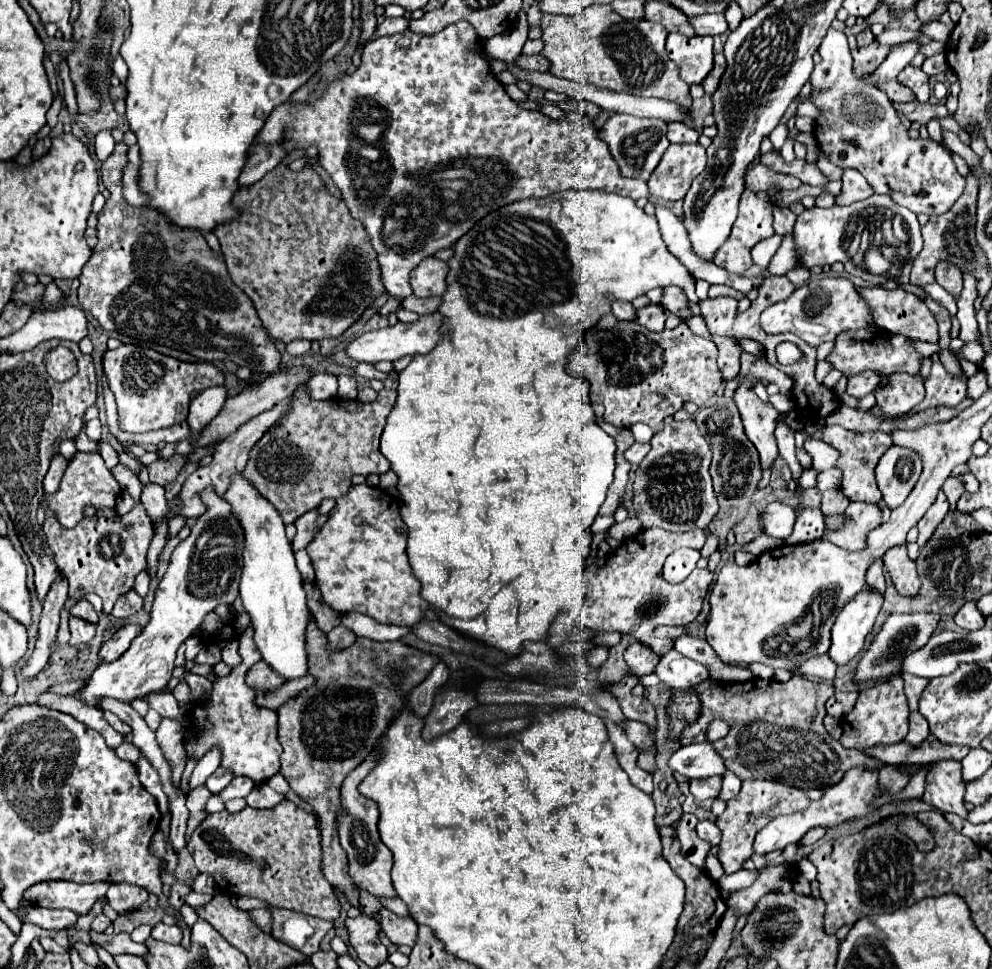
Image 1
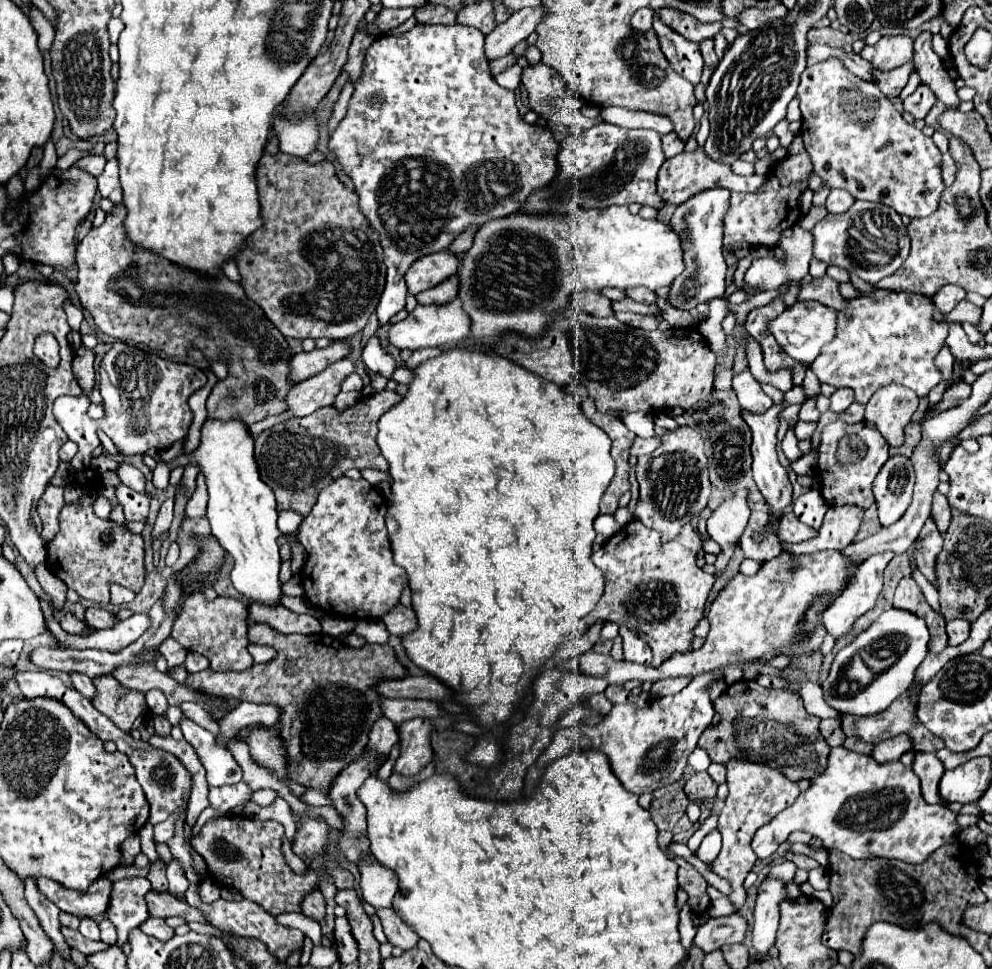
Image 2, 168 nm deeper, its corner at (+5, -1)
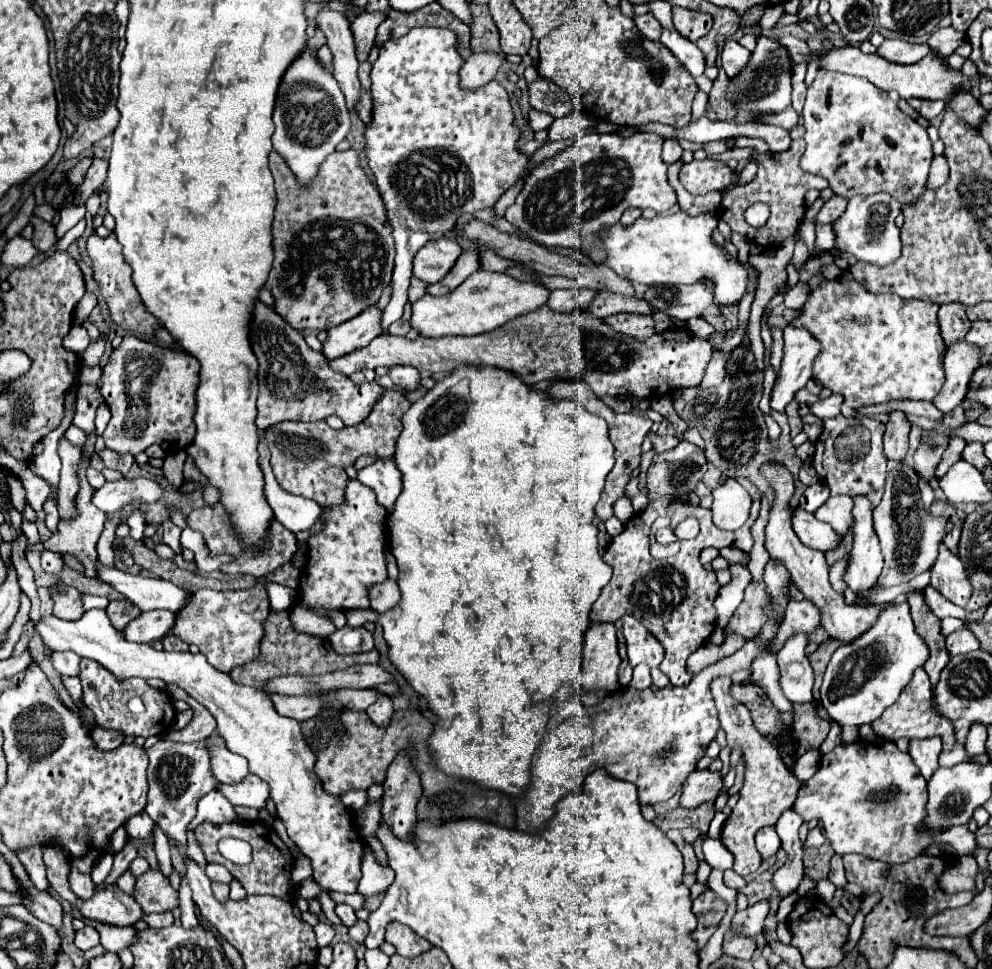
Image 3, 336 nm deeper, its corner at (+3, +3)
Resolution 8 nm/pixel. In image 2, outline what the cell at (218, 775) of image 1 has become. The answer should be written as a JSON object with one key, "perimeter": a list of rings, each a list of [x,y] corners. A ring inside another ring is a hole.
{"perimeter":[[[169,705],[165,711],[165,717],[171,725],[181,727],[185,739],[195,747],[195,751],[207,771],[209,787],[235,785],[241,781],[241,767],[237,765],[237,761],[233,759],[229,749],[215,745],[213,733],[199,727],[191,719],[187,719],[179,707]]]}

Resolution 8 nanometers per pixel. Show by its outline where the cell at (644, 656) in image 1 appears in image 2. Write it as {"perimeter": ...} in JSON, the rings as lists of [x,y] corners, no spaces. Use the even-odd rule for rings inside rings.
{"perimeter":[[[619,629],[619,635],[623,637],[623,653],[625,661],[651,665],[651,649],[637,633],[631,633],[629,629]]]}

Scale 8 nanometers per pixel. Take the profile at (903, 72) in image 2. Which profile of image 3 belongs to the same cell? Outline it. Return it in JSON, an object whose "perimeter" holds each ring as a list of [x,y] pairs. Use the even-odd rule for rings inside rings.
{"perimeter":[[[825,39],[823,51],[819,57],[819,67],[827,69],[827,71],[863,77],[883,91],[897,91],[901,99],[919,97],[919,99],[941,99],[945,103],[949,103],[957,93],[971,89],[971,79],[965,77],[961,73],[961,69],[953,69],[945,59],[941,61],[941,57],[937,57],[935,53],[931,53],[929,57],[921,59],[915,65],[899,65],[899,63],[891,63],[879,55],[865,55],[855,45],[833,47],[833,43],[829,39]]]}

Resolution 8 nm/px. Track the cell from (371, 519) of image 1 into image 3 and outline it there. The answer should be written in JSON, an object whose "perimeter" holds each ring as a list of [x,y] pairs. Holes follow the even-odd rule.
{"perimeter":[[[349,479],[343,505],[323,509],[321,521],[325,521],[325,529],[307,541],[307,563],[299,579],[299,597],[289,609],[293,631],[327,638],[336,630],[326,616],[329,611],[369,607],[369,585],[387,579],[385,519],[385,507],[377,503],[373,489],[361,485],[357,479]]]}

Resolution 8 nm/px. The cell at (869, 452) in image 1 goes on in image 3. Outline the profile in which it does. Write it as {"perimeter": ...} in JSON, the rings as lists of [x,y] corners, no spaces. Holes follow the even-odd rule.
{"perimeter":[[[833,417],[825,421],[823,433],[815,443],[815,455],[813,455],[813,467],[817,469],[817,475],[827,487],[831,489],[831,495],[861,495],[871,493],[875,489],[881,489],[885,485],[885,467],[887,461],[881,453],[881,439],[883,439],[885,425],[871,417]]]}

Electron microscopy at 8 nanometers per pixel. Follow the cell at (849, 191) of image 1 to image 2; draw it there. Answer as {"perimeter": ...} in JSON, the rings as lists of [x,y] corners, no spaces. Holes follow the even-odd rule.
{"perimeter":[[[831,189],[825,207],[829,213],[845,213],[853,205],[853,201],[855,199],[845,189]]]}

